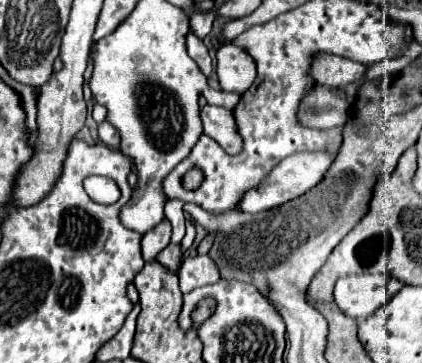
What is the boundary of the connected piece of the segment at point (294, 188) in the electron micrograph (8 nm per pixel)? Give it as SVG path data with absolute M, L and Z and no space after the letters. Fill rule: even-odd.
M301 152L301 154L291 154L287 156L287 160L281 160L259 184L259 188L251 188L243 194L239 210L241 212L265 212L271 210L275 206L281 206L283 202L289 202L297 196L301 196L303 192L307 192L309 188L313 188L319 182L319 176L323 176L327 172L327 168L331 166L331 154L327 152Z

